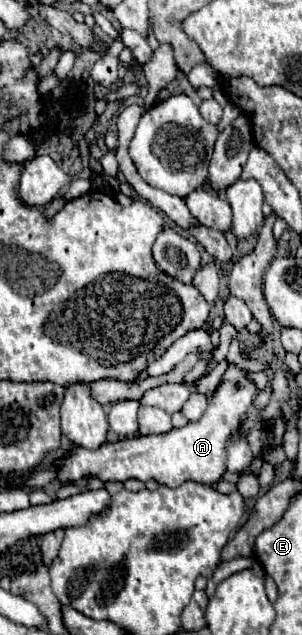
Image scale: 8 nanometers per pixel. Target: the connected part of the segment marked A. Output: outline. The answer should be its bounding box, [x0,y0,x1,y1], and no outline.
[53,364,257,488]

